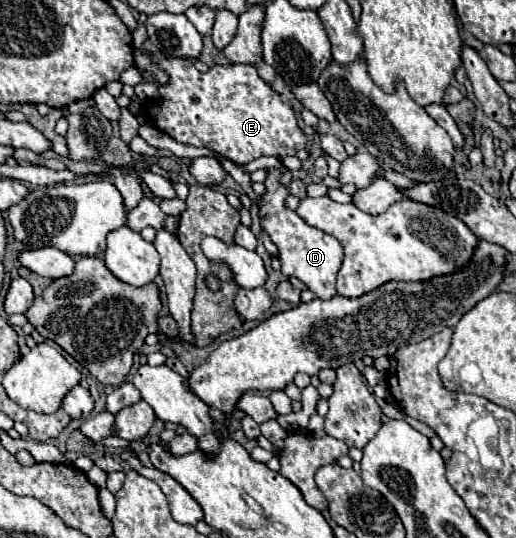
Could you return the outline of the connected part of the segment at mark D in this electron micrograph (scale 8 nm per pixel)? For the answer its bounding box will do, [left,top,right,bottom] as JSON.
[260,169,344,299]

